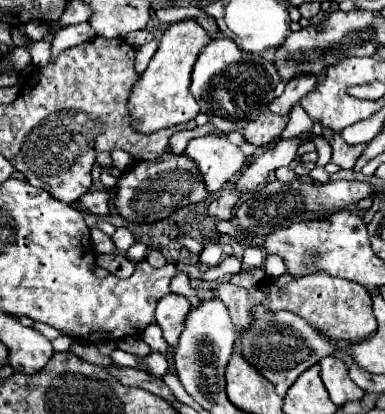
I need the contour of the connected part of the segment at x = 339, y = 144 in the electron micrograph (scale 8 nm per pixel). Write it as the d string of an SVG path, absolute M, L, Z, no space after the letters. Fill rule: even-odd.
M338 133L334 134L329 143L332 148L331 162L342 169L350 170L354 168L353 156L360 156L368 146L368 143L349 145Z

